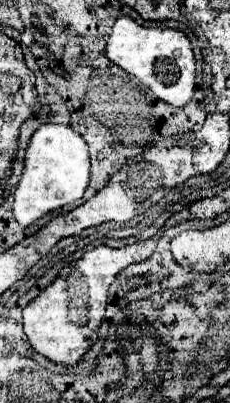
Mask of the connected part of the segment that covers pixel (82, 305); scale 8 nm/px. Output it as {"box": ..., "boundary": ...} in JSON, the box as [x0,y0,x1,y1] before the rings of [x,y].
{"box":[23,237,157,363],"boundary":[[[149,237],[119,249],[99,245],[63,269],[61,275],[57,275],[55,281],[23,309],[23,329],[31,347],[51,361],[77,363],[97,339],[97,327],[105,315],[107,289],[113,277],[127,265],[147,259],[155,249],[155,239],[157,237]]]}

